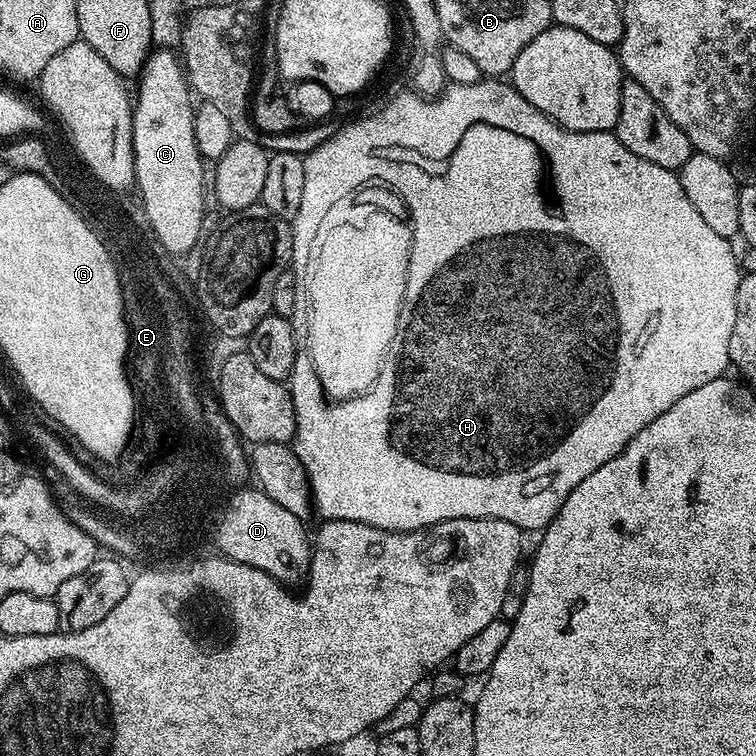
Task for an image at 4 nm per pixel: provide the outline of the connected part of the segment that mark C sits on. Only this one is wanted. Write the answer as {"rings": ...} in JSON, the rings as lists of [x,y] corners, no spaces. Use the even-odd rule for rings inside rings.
{"rings":[[[155,56],[148,57],[148,61],[144,64],[144,71],[138,77],[140,89],[134,92],[134,103],[132,105],[132,152],[136,156],[136,165],[138,165],[138,183],[144,184],[144,196],[146,201],[146,214],[152,216],[150,223],[154,225],[155,233],[159,233],[162,242],[168,244],[168,248],[193,248],[201,243],[202,232],[200,236],[200,227],[204,224],[204,188],[206,192],[206,172],[204,176],[205,161],[198,150],[198,142],[194,138],[194,98],[188,92],[188,87],[184,85],[184,80],[180,80],[180,68],[176,68],[176,60],[172,60],[172,56]]]}

